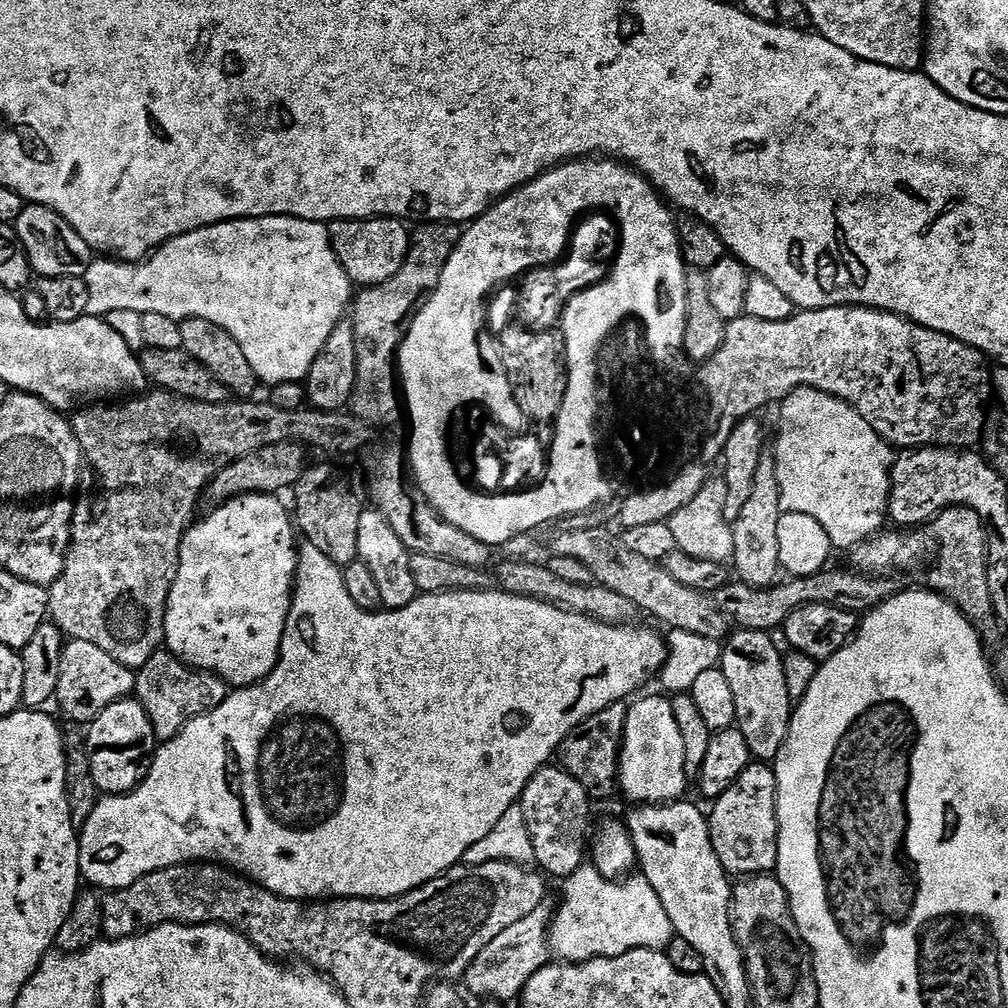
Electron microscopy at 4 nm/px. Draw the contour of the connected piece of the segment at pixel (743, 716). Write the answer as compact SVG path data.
M736 630L723 641L723 652L718 667L726 674L730 682L730 691L734 693L734 710L736 711L735 727L746 738L746 746L753 758L760 762L775 761L776 755L788 737L790 722L794 711L794 702L790 690L786 690L786 674L782 674L784 657L781 649L776 649L773 637L766 632L745 632Z

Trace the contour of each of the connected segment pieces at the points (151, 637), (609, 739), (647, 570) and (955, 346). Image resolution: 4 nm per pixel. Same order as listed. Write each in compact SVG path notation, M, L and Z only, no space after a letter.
M148 390L143 394L133 395L131 398L125 399L123 402L101 402L99 404L93 404L91 406L85 406L75 413L71 417L72 429L74 434L78 438L80 443L80 449L84 451L84 462L85 465L90 469L92 467L92 485L88 489L85 487L83 489L82 495L73 503L72 506L72 541L68 544L68 553L64 559L64 569L62 574L54 583L48 588L48 615L50 617L51 623L55 624L61 632L64 633L65 637L81 640L82 642L91 642L92 645L98 646L101 650L106 650L106 654L110 654L110 658L118 658L118 662L122 662L122 666L131 668L133 670L139 670L144 663L155 654L155 652L161 651L162 645L165 643L164 639L164 627L166 626L166 610L168 609L168 599L170 598L170 590L174 586L174 578L178 574L178 566L180 565L180 547L184 541L184 533L188 531L190 525L193 523L194 517L197 515L196 512L196 503L199 502L200 496L202 500L202 493L207 489L208 485L212 483L212 479L218 475L223 468L230 466L238 458L246 458L246 454L254 454L258 450L262 450L266 446L274 446L275 444L291 444L293 442L301 445L307 446L309 449L312 448L321 448L324 452L333 452L336 456L348 456L351 452L356 452L359 448L367 449L369 445L373 443L372 436L374 436L373 429L369 428L367 424L363 424L361 420L352 415L351 411L341 410L339 412L320 412L317 408L311 406L303 406L299 409L294 410L282 410L270 404L269 402L263 402L259 404L259 399L256 398L232 398L223 404L207 404L206 402L198 402L197 400L184 400L181 396L173 396L172 393L166 392L163 390Z
M621 702L606 706L606 710L598 710L590 718L586 718L560 743L558 764L570 774L578 778L593 801L608 800L617 795L620 778L620 744L624 741L624 723L628 713L628 704Z
M565 527L552 540L552 552L562 558L576 558L590 570L593 581L606 590L614 590L614 594L623 594L640 607L641 613L653 616L656 620L668 624L669 629L690 631L704 638L723 641L730 632L730 621L726 614L709 593L690 590L690 586L682 586L682 582L674 582L664 569L663 563L641 558L620 543L615 535L607 532L607 527L579 528L570 530Z
M845 306L843 308L809 308L807 310L800 310L793 315L790 320L783 320L782 322L762 322L762 318L754 318L750 315L742 315L738 318L734 318L733 320L727 321L724 326L724 337L722 338L722 346L711 356L710 359L703 361L702 367L704 368L700 372L700 384L703 389L712 388L713 393L713 403L715 405L715 409L717 410L718 419L719 419L719 429L716 443L708 443L707 453L708 455L717 455L716 444L723 444L726 446L726 442L730 438L730 434L734 430L734 421L737 417L742 416L745 419L749 419L753 414L756 414L756 411L759 408L764 408L767 404L775 405L777 402L782 402L786 399L787 396L794 390L798 390L799 388L813 388L814 390L818 390L819 392L825 392L826 394L830 394L834 398L838 398L842 402L846 402L852 409L858 414L862 414L862 418L866 418L866 422L870 422L870 426L873 430L875 430L880 437L885 440L888 444L891 444L893 449L896 450L907 450L910 448L955 448L957 450L972 450L979 445L980 436L984 432L984 422L986 419L986 411L984 412L984 407L987 406L991 400L994 400L994 391L992 389L992 368L990 367L989 357L985 356L983 352L979 352L977 348L974 346L970 346L966 342L958 342L958 338L950 338L946 334L942 334L938 330L930 330L926 326L918 326L914 323L913 320L905 320L903 316L895 316L893 312L880 312L877 308L853 308L851 306Z

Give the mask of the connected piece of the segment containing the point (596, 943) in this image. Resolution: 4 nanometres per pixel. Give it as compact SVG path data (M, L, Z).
M585 866L576 871L571 884L572 892L565 894L560 908L558 904L552 918L552 927L548 929L550 952L557 961L584 964L595 956L614 958L635 948L664 950L672 941L674 933L670 918L666 914L666 906L662 906L662 898L654 894L654 886L646 882L643 874L632 874L627 879L608 880L597 868Z

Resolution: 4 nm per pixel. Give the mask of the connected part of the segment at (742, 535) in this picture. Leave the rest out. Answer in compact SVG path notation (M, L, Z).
M765 454L760 460L758 471L754 474L754 486L750 498L736 520L731 521L734 534L734 554L730 564L741 581L751 588L771 588L781 575L780 555L778 554L778 522L780 511L780 491L776 477L775 455Z

